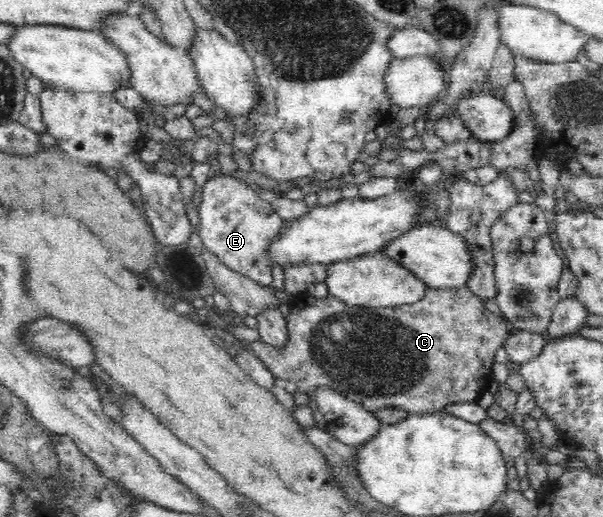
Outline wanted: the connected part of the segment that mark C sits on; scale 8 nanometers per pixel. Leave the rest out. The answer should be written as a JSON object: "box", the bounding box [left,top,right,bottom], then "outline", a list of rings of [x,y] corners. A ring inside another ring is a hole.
{"box":[249,288,507,415],"outline":[[[429,288],[425,297],[421,301],[411,305],[401,305],[399,307],[372,308],[365,306],[349,305],[339,298],[329,294],[327,297],[315,297],[309,293],[303,293],[301,296],[295,296],[293,304],[290,307],[290,313],[287,316],[290,332],[290,343],[287,348],[276,349],[263,341],[253,341],[249,343],[251,351],[260,357],[260,360],[272,371],[274,378],[289,380],[297,386],[298,391],[309,394],[315,394],[320,388],[329,388],[341,396],[355,401],[362,405],[363,409],[375,413],[379,409],[397,408],[403,409],[409,413],[418,413],[418,415],[428,415],[443,412],[449,405],[461,403],[473,403],[479,401],[479,397],[488,389],[493,382],[493,364],[495,363],[495,353],[502,349],[506,342],[507,327],[502,317],[490,313],[485,308],[483,302],[468,288],[459,289],[435,289]]]}

